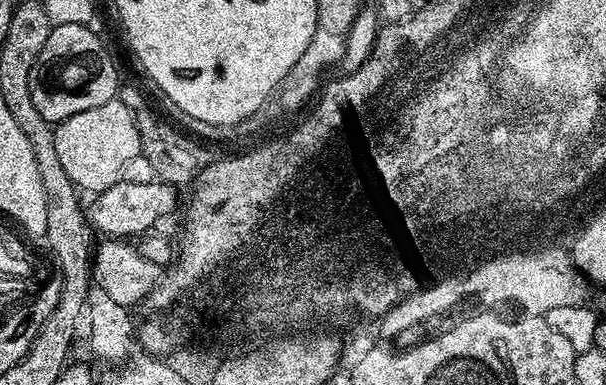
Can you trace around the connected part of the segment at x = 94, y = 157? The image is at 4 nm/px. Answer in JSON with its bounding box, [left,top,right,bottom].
[54,99,143,195]

